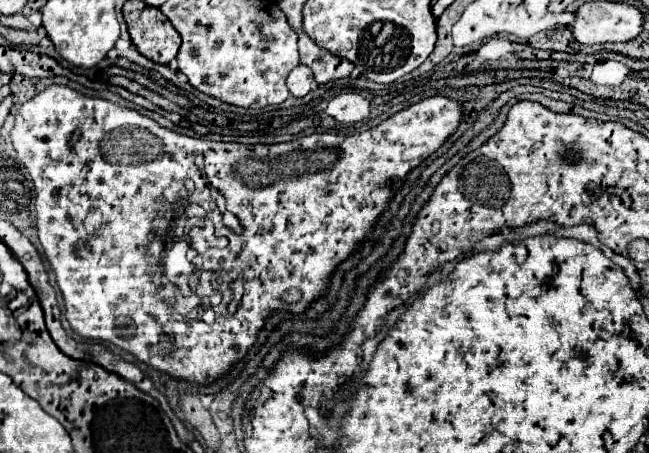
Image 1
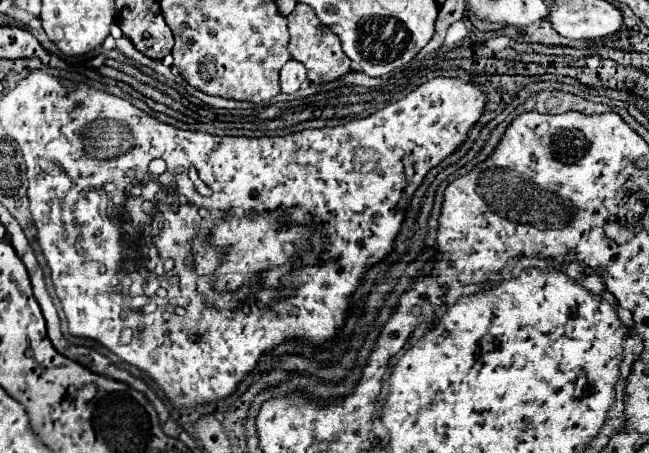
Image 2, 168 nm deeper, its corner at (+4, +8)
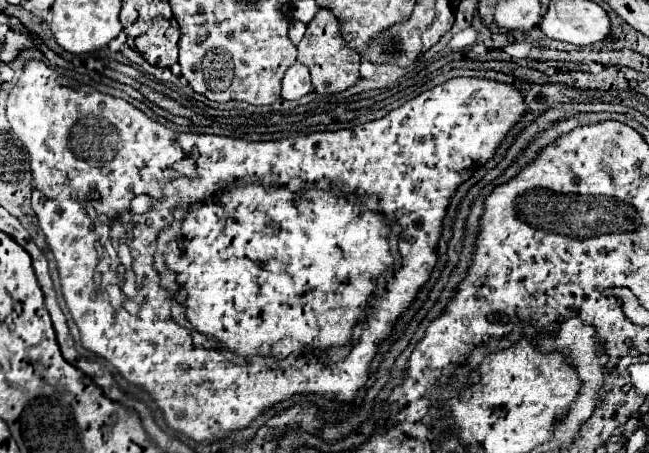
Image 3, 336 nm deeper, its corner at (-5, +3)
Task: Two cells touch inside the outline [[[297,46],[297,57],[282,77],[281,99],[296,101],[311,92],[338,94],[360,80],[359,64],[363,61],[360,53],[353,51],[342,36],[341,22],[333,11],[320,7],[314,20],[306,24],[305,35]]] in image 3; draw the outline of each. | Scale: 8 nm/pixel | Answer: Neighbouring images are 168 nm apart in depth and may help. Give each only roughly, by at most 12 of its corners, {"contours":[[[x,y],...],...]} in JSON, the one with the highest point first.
{"contours":[[[333,11],[306,24],[296,61],[314,92],[338,94],[360,80],[360,53]],[[295,61],[282,77],[281,99],[296,101],[314,88]]]}

